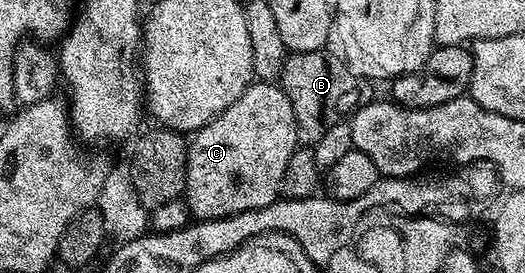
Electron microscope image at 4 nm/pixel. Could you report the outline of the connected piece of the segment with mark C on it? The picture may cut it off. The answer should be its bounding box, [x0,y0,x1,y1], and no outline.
[184,81,300,221]

